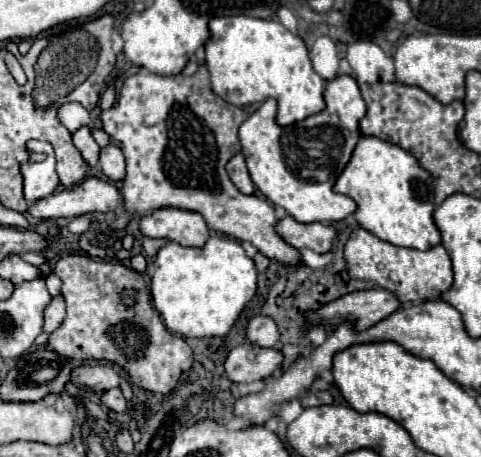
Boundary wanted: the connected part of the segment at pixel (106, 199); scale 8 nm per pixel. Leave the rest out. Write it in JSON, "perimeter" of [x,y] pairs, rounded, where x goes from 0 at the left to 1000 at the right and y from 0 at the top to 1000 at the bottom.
{"perimeter":[[[187,385],[150,416],[116,420],[58,455],[75,477],[154,477],[187,464],[241,464],[254,455],[249,416],[220,394]]]}

